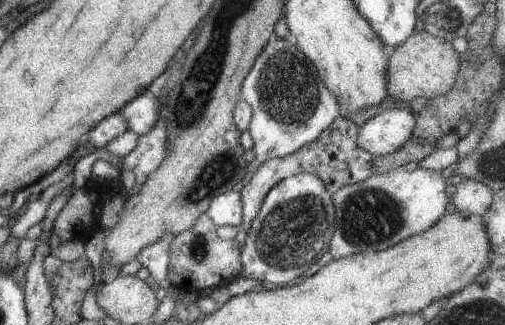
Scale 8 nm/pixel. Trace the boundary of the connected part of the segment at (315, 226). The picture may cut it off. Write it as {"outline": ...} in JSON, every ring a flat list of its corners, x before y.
{"outline":[[297,173,279,180,263,198,261,210,258,210,247,229,239,257,241,272,236,278,255,278,263,287,277,287,288,285,295,278,305,274,305,270,328,251,329,239,334,229,331,197,332,195,325,190,323,181,313,173]]}

